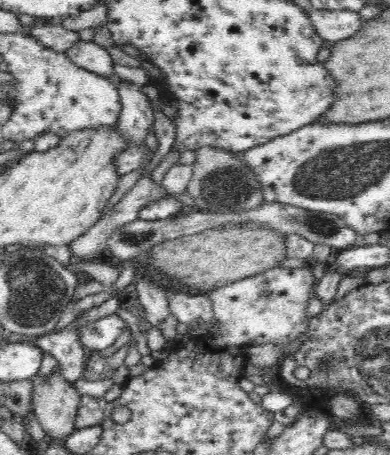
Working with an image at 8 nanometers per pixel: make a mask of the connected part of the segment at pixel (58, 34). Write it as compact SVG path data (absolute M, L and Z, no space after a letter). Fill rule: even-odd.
M44 20L42 24L23 31L38 40L43 46L60 53L69 50L80 39L77 31L66 29L59 21L45 25Z

